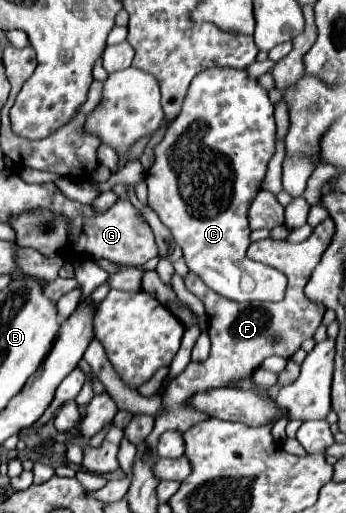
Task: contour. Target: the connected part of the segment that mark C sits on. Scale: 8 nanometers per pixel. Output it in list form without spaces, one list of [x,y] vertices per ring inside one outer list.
[[[229,66],[207,68],[193,78],[179,116],[169,124],[163,140],[155,146],[155,164],[149,168],[145,178],[149,188],[149,206],[171,230],[175,242],[183,250],[189,270],[213,292],[229,300],[241,300],[241,294],[249,294],[249,302],[277,302],[285,296],[285,276],[275,268],[253,262],[245,256],[251,244],[247,210],[253,196],[261,190],[269,160],[275,152],[275,134],[273,104],[257,80],[249,78],[245,70]]]

